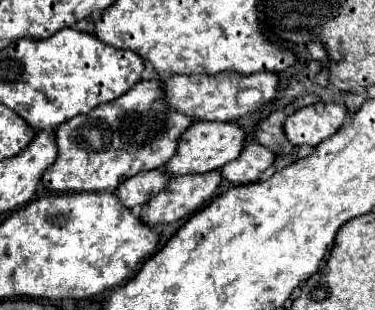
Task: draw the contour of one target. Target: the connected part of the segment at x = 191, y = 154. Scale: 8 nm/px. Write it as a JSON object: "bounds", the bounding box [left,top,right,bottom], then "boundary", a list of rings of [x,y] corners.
{"bounds":[166,122,246,176],"boundary":[[[194,122],[180,136],[178,154],[166,164],[166,172],[170,172],[172,176],[182,176],[218,170],[240,156],[240,152],[244,150],[244,140],[246,140],[244,128],[234,122]]]}

